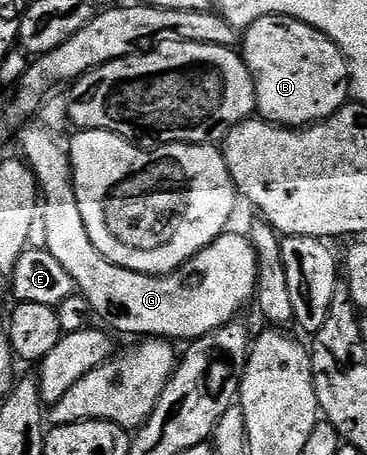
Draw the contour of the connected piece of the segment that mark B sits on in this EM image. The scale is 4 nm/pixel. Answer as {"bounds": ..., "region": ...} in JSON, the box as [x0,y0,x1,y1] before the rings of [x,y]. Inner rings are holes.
{"bounds":[241,16,351,128],"region":[[[288,16],[257,18],[241,36],[241,55],[255,83],[255,107],[268,124],[302,128],[328,120],[348,103],[351,78],[341,50],[321,30]]]}

